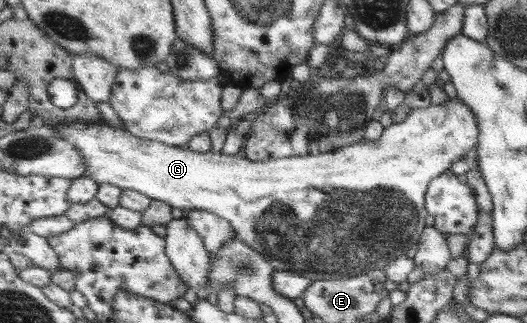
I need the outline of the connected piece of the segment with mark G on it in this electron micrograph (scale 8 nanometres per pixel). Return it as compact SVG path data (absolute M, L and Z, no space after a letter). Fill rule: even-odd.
M448 99L446 104L442 104L442 106L433 104L430 108L418 108L418 110L414 110L404 122L398 124L392 123L387 127L378 141L362 141L336 151L326 152L325 154L312 156L291 155L290 157L282 159L269 159L266 161L248 159L241 152L237 155L210 151L198 153L189 149L184 149L183 147L168 146L162 144L162 142L140 138L138 135L131 134L125 129L122 130L122 128L108 126L105 122L92 122L92 124L76 122L76 124L60 126L60 128L55 128L55 130L58 136L63 136L66 141L70 141L70 143L74 145L74 148L80 151L80 155L86 159L85 175L93 178L98 184L115 184L123 188L123 190L136 190L149 196L151 199L163 200L180 210L186 208L188 210L198 209L210 211L212 214L216 214L216 216L228 220L230 225L234 228L236 236L238 236L237 238L242 239L245 243L248 243L258 250L259 253L262 253L276 271L290 271L301 274L313 281L342 280L345 278L352 278L352 276L366 274L371 270L383 270L391 262L404 256L410 248L415 248L421 241L421 236L425 233L425 229L427 228L426 216L429 215L429 212L425 207L425 198L430 183L436 177L446 173L448 166L450 166L452 162L460 160L468 150L472 150L474 146L477 146L476 136L479 136L474 115L462 104L462 101L458 99Z

